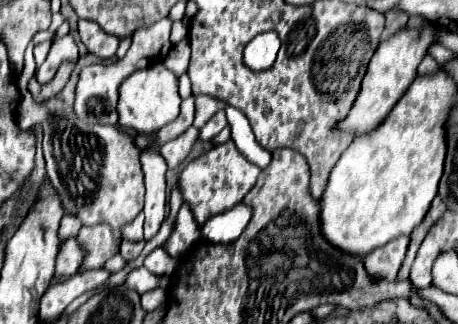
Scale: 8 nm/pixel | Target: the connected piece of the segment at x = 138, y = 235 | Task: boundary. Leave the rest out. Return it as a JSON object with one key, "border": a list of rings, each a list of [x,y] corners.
{"border":[[[143,211],[140,213],[140,216],[136,216],[130,224],[122,226],[120,232],[122,232],[122,240],[130,240],[130,242],[140,242],[144,240],[144,225],[145,215]]]}

